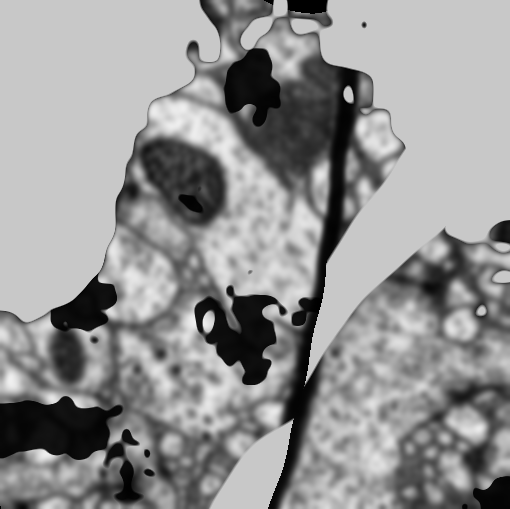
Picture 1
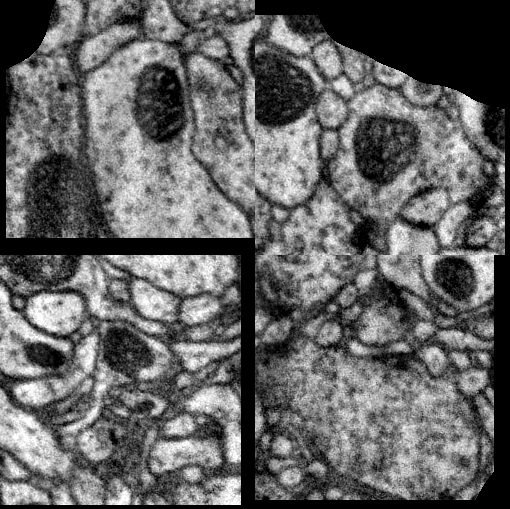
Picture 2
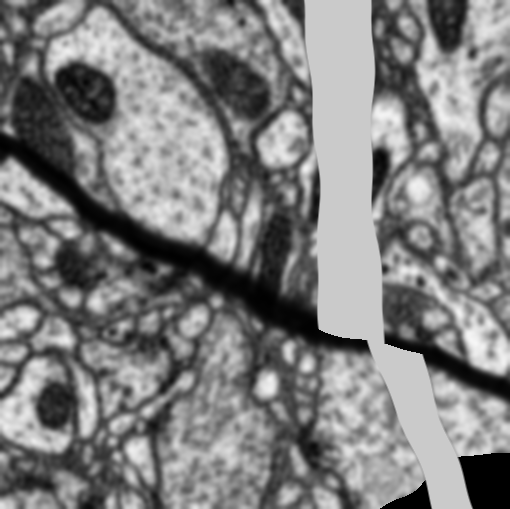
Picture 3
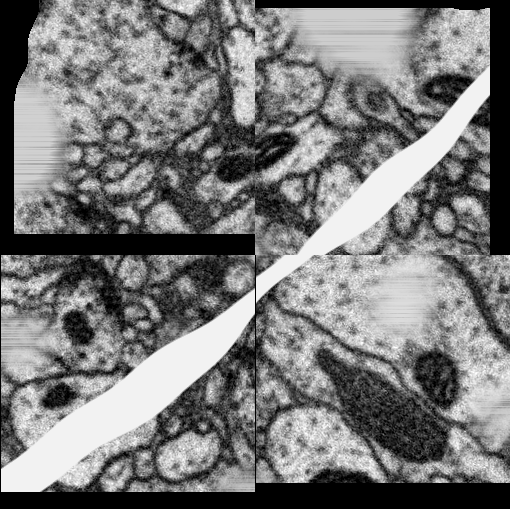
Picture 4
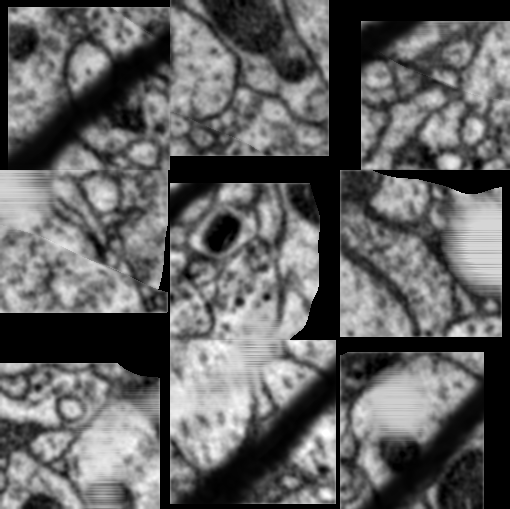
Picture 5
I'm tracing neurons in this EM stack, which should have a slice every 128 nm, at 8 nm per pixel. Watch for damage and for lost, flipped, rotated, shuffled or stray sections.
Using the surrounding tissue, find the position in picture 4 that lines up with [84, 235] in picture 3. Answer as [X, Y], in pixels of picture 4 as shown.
[243, 401]

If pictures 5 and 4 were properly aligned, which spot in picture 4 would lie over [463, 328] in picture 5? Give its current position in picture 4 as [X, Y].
[413, 234]

